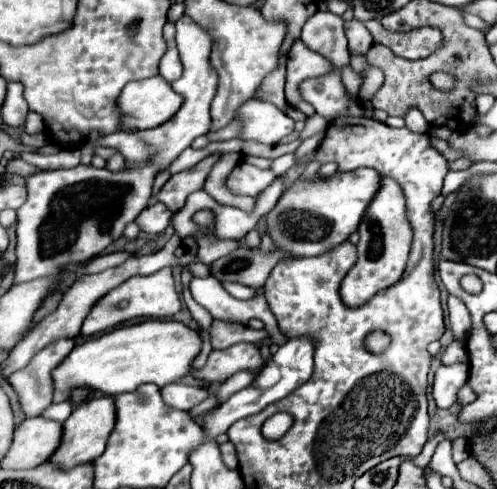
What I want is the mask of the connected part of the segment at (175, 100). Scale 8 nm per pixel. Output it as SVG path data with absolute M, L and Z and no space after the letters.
M162 76L144 78L124 86L118 106L126 128L148 130L170 120L182 106L184 98L172 90Z

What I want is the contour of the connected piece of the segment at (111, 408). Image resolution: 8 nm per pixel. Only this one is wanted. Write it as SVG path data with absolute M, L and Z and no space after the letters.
M112 396L84 400L64 422L62 442L50 460L64 468L70 468L82 462L94 462L106 450L106 442L114 430L114 424L116 424L116 402Z

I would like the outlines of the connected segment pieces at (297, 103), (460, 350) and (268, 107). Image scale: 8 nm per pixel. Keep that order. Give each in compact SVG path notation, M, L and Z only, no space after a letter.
M296 40L286 58L286 102L292 108L304 112L306 116L312 116L314 108L304 100L300 100L298 84L304 78L324 76L324 74L330 74L332 70L334 70L332 64L324 56L316 56L316 52L306 48L302 40Z
M454 340L442 354L440 354L440 360L444 365L451 365L454 363L467 363L468 354L464 352L464 344Z
M248 100L252 104L244 104L236 118L244 122L244 132L240 134L242 140L256 140L268 146L278 144L286 134L294 130L294 120L280 112L274 104Z

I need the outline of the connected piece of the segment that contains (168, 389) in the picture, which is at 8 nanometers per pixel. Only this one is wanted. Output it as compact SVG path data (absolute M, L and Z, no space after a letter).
M168 384L162 390L162 398L168 408L188 412L190 408L194 408L196 404L206 400L210 396L210 392L212 390L206 386L198 388L198 386L186 386L186 384Z

